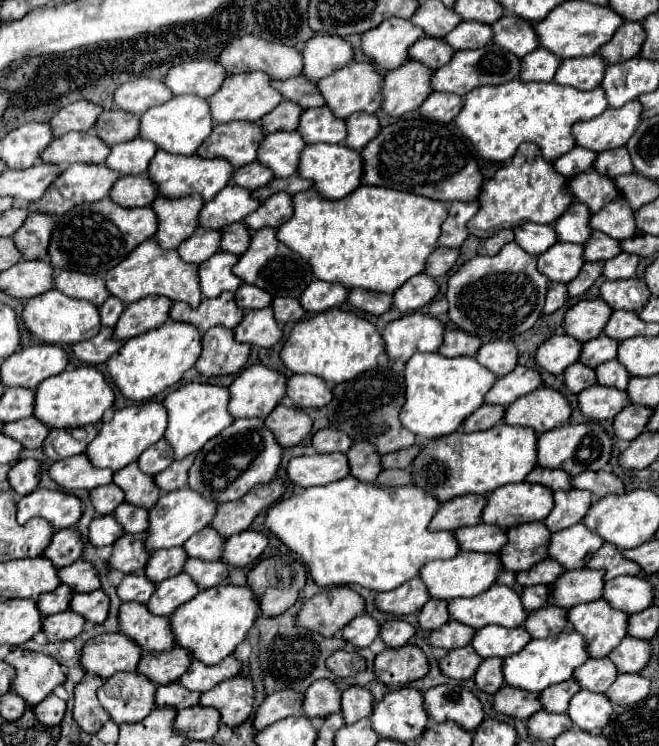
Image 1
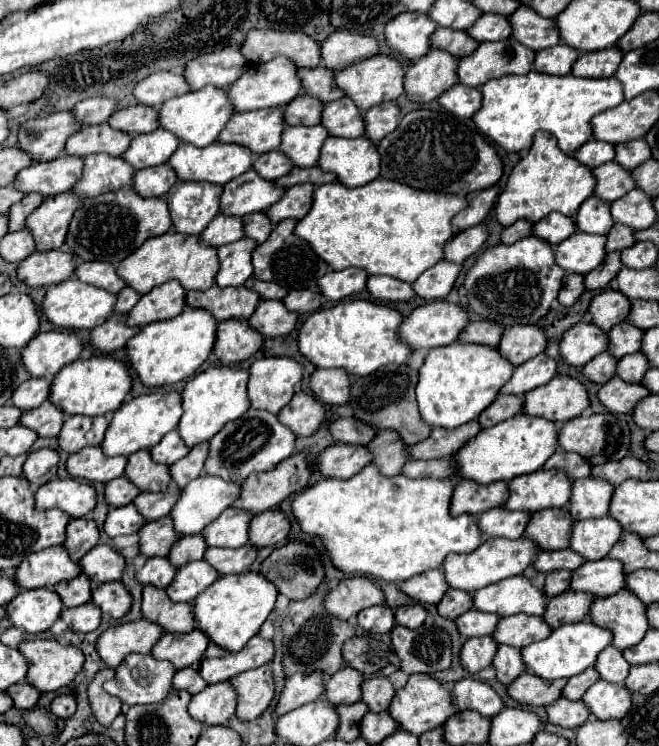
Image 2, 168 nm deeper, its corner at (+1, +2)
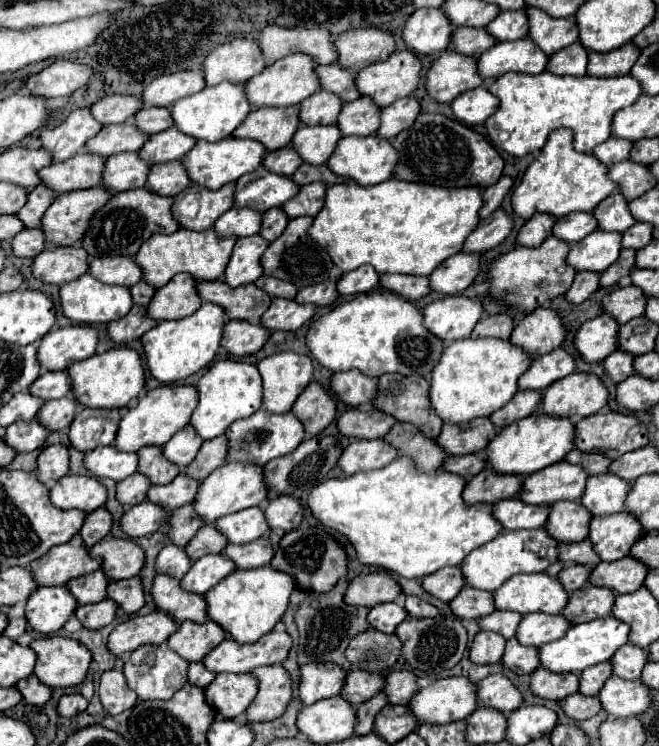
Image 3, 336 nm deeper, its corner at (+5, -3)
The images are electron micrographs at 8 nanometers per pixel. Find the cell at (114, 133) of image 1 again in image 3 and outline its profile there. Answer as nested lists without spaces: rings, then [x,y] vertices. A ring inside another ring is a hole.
[[[144,106],[134,114],[134,126],[144,134],[158,134],[172,126],[172,116],[168,114],[168,108]]]

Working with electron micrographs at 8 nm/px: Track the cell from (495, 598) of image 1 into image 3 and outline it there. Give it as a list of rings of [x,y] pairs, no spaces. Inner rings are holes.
[[[542,572],[512,576],[492,596],[496,610],[512,610],[518,614],[560,614],[568,602],[568,592],[560,582]]]

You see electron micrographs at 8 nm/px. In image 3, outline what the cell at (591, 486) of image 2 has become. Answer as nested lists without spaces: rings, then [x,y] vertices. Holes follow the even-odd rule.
[[[614,474],[590,476],[586,482],[586,490],[580,498],[580,504],[592,516],[610,516],[616,512],[624,512],[624,500],[628,490],[630,482],[624,482]]]

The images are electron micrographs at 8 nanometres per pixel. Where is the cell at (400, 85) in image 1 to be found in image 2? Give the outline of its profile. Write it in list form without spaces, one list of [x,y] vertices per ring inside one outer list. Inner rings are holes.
[[[432,49],[432,53],[420,57],[404,79],[404,89],[412,101],[428,103],[438,99],[448,87],[456,85],[456,61],[452,53]]]

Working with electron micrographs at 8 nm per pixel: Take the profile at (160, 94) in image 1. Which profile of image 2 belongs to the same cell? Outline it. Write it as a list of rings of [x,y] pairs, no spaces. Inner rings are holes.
[[[158,71],[148,75],[144,81],[140,81],[134,87],[134,97],[142,105],[150,107],[160,107],[164,101],[188,93],[188,83],[184,81],[184,75],[174,75],[168,71]]]

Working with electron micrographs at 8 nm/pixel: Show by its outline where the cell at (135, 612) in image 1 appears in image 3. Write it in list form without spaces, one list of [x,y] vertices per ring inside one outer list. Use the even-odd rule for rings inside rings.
[[[158,574],[152,582],[150,590],[156,610],[166,612],[174,622],[182,624],[186,620],[194,624],[202,624],[208,620],[204,610],[204,598],[198,594],[188,594],[180,590],[178,580],[168,578],[164,574]]]

